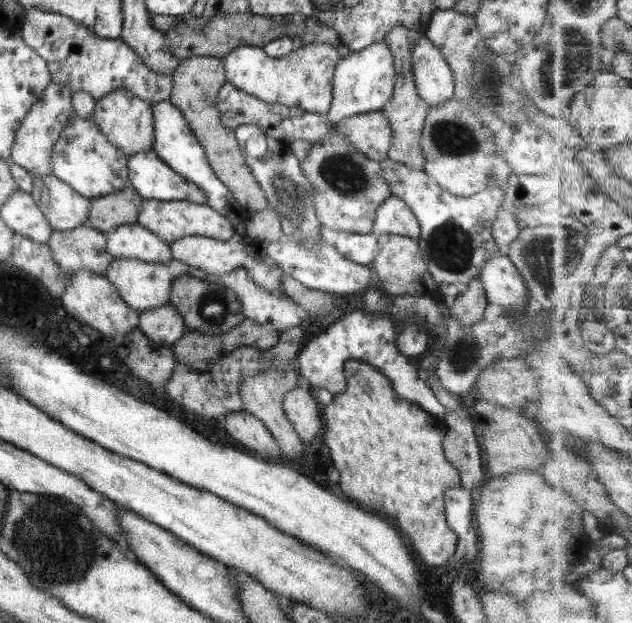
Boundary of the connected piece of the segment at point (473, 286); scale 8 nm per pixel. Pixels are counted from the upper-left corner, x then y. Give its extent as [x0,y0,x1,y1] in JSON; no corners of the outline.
[450,279,488,327]

